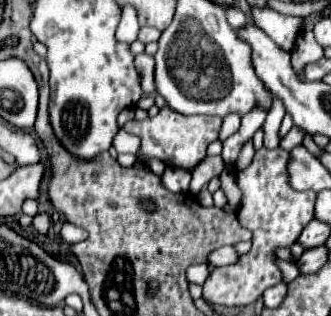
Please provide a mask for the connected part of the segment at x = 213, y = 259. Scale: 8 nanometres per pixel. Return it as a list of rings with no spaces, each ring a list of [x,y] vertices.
[[[224,246],[208,256],[208,264],[216,267],[230,265],[238,260],[239,254],[232,246]]]

